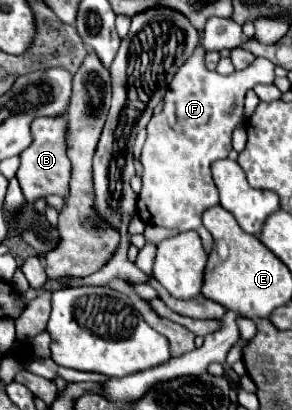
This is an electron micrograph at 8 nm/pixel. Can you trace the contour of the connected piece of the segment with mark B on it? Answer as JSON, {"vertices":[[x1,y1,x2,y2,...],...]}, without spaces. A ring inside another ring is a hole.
{"vertices":[[39,116,31,124,33,144,19,154,21,166,17,170,17,180,21,184,23,196,29,204,47,196,61,196,63,200,69,196,69,180,71,180,71,160,67,156,67,116]]}

